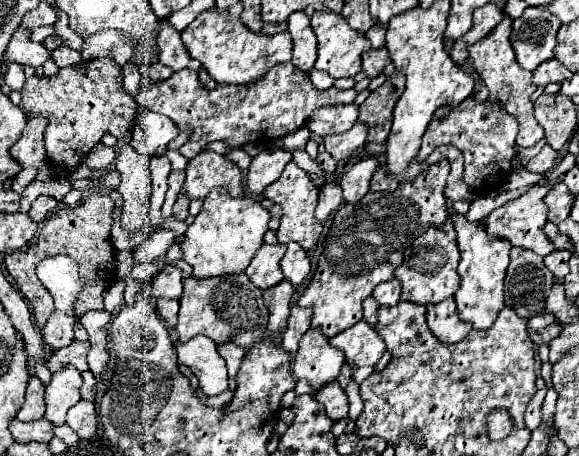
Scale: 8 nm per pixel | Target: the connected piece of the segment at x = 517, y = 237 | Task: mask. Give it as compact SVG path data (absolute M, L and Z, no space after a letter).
M535 184L527 194L515 198L515 200L509 200L507 204L503 204L501 208L493 210L487 218L485 218L485 226L487 226L487 232L489 236L499 236L499 238L507 238L511 242L511 246L519 246L519 248L527 248L527 250L533 250L541 256L547 256L551 254L555 248L551 244L551 240L545 236L543 232L543 226L547 222L547 208L545 208L545 202L543 198L547 196L551 188L549 186L543 186L543 184Z

